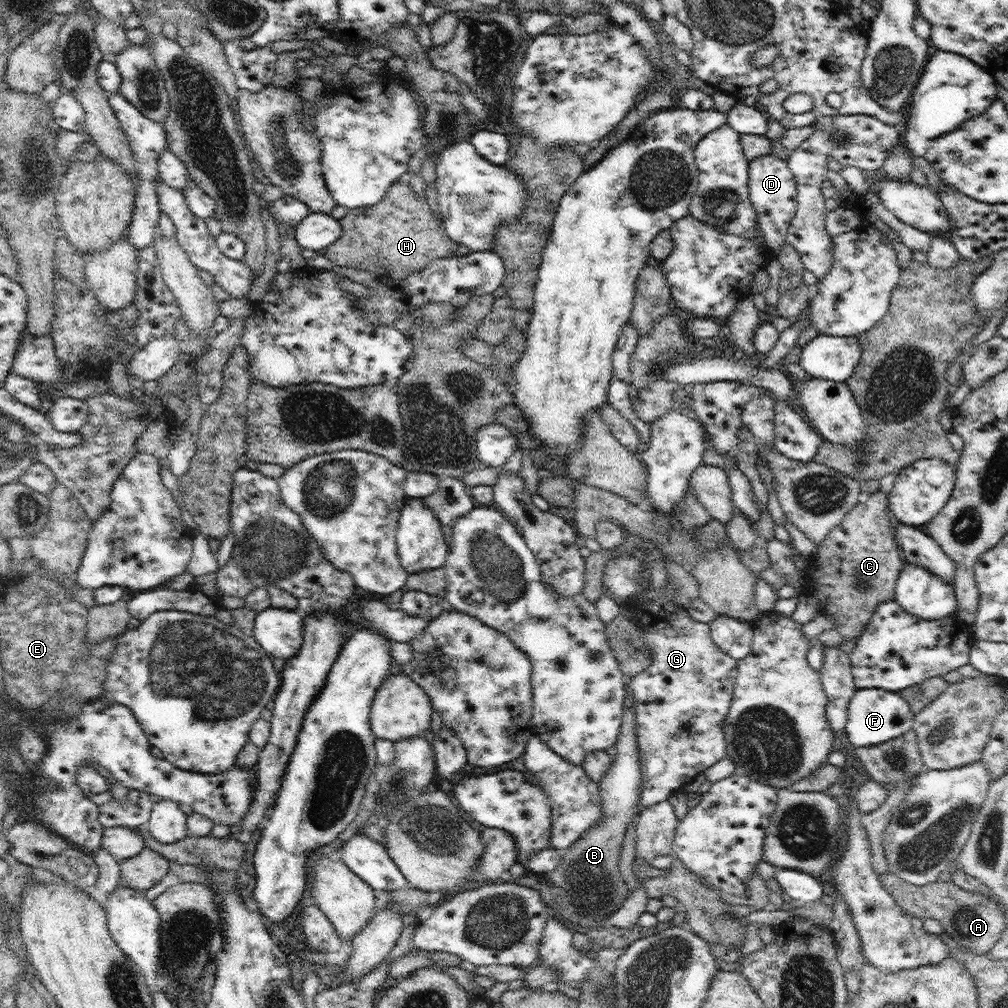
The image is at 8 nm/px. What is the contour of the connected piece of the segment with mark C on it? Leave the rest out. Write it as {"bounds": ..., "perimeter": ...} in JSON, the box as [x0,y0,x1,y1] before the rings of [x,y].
{"bounds":[802,491,906,641],"perimeter":[[[876,491],[862,497],[857,505],[844,515],[842,522],[817,545],[817,552],[804,570],[806,577],[802,590],[816,598],[821,615],[831,616],[836,621],[836,630],[843,636],[844,641],[858,638],[876,608],[882,602],[895,601],[895,584],[906,563],[902,550],[895,541],[894,519],[889,512],[888,495]]]}

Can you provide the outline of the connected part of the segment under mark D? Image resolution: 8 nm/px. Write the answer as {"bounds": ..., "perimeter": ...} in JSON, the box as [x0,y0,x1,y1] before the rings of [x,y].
{"bounds":[749,154,797,254],"perimeter":[[[775,154],[764,155],[749,161],[749,197],[759,222],[759,230],[766,246],[778,254],[783,242],[786,241],[790,221],[797,209],[797,180],[788,168],[787,161]]]}

